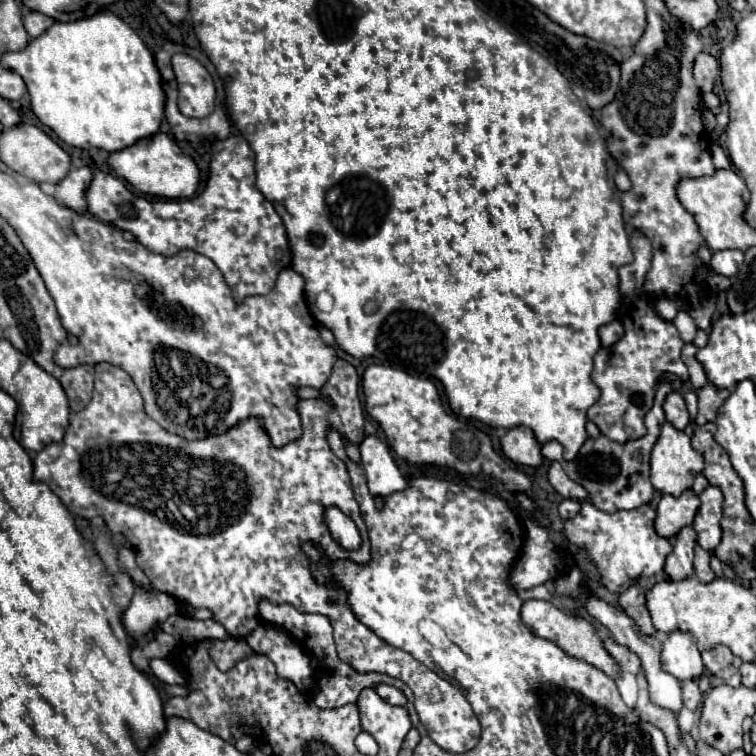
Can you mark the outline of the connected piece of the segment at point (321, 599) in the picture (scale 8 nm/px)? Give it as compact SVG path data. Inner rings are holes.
M338 359L334 363L332 377L322 387L322 391L334 401L334 405L328 405L322 399L302 399L298 403L298 411L302 417L304 433L298 441L282 449L272 447L268 435L262 431L256 419L242 421L240 425L216 437L186 441L174 433L168 433L146 415L142 397L126 371L110 363L98 363L92 401L84 411L70 417L68 431L60 443L50 443L40 453L36 453L32 459L32 479L44 481L60 497L70 513L84 519L102 517L112 533L122 533L130 541L136 551L138 567L146 573L146 577L150 577L156 589L170 593L176 599L186 599L196 609L208 607L214 613L214 619L222 623L232 637L246 637L260 623L258 601L262 597L270 599L272 603L290 603L302 613L326 615L334 627L334 641L340 659L346 659L358 671L386 673L410 685L415 695L416 713L426 725L432 741L450 753L470 751L478 743L480 723L474 717L464 693L444 677L438 677L434 671L424 667L410 653L392 647L374 631L364 627L352 615L346 603L346 593L340 587L322 587L312 579L308 557L300 549L300 543L304 539L318 541L330 559L348 557L356 563L370 561L368 529L354 499L350 475L344 461L332 453L326 441L328 425L336 427L342 437L348 437L354 443L360 443L364 439L364 415L358 399L356 369L350 363ZM102 449L112 449L116 453L116 457L110 457L112 465L94 465L94 459L90 461L90 455L94 451L96 461L104 461L106 455L102 455ZM108 469L116 469L112 471L112 477L106 477ZM328 507L340 507L340 511L356 523L362 537L360 549L346 551L334 541L330 529L322 521Z

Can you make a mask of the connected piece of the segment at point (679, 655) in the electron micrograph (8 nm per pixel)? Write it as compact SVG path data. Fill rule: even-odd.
M672 631L662 645L662 667L676 679L696 679L704 673L704 663L696 641L686 631Z

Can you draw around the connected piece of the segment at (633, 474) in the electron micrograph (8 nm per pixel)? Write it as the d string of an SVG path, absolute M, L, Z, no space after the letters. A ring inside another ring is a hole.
M664 373L660 379L660 383L656 385L656 397L654 397L654 407L650 409L650 415L646 417L646 425L648 425L648 433L640 439L634 441L626 441L626 443L616 443L612 439L608 439L606 435L600 435L596 439L588 439L578 457L574 461L564 461L562 459L562 447L560 443L546 443L542 447L542 453L546 459L550 461L558 461L564 469L566 475L572 481L578 481L586 491L588 491L588 499L602 511L616 511L616 509L636 509L638 505L646 505L652 501L654 497L654 487L650 483L650 451L660 435L660 423L664 421L664 411L662 411L662 403L668 391L680 389L682 381L673 374ZM670 381L676 381L676 385L670 385Z

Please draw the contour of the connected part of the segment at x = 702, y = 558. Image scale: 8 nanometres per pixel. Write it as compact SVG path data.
M696 545L694 549L694 571L696 571L696 577L702 581L702 583L710 583L716 575L714 571L710 569L710 553L704 551L700 545Z

